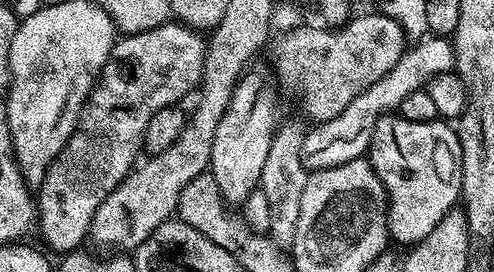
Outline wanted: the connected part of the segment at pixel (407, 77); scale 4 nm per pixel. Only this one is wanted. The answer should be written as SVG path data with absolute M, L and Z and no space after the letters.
M426 36L416 44L410 45L405 53L367 92L359 92L335 120L318 122L306 133L301 149L301 159L305 161L306 170L326 170L335 168L339 164L347 164L351 160L362 157L368 151L371 144L371 136L375 132L375 124L383 114L396 111L403 104L411 92L422 89L429 83L430 79L439 74L448 74L454 69L453 64L453 43L445 36Z

